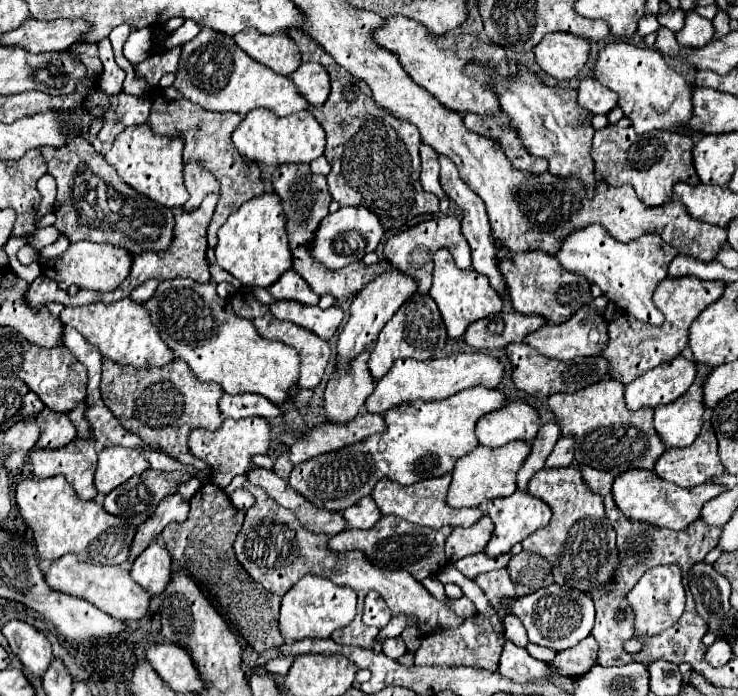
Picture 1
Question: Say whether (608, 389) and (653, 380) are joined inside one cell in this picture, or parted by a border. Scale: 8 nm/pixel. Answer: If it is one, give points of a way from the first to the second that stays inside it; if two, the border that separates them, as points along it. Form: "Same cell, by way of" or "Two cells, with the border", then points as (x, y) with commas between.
Two cells, with the border (625, 385), (626, 390), (624, 393), (624, 397), (625, 402), (627, 403), (627, 408), (629, 408), (629, 410), (635, 411), (644, 407), (654, 409)

